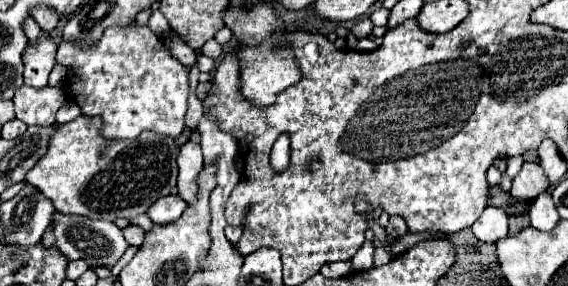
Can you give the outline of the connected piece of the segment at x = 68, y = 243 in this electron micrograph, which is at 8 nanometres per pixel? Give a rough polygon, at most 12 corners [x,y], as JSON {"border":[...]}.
{"border":[[54,212],[42,236],[70,260],[108,268],[128,248],[116,224]]}

